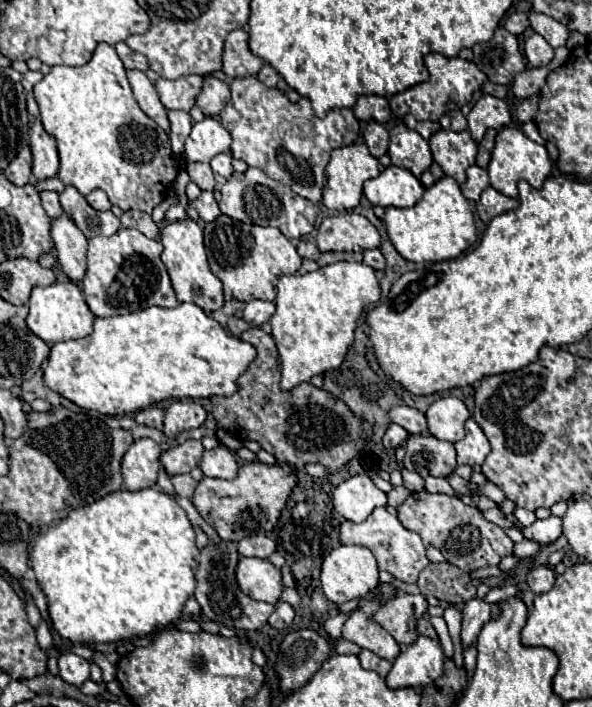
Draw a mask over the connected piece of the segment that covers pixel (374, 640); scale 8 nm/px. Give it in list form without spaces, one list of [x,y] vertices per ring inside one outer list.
[[[381,583],[379,591],[371,599],[361,599],[357,609],[345,621],[343,639],[373,651],[383,659],[393,661],[401,653],[401,647],[387,629],[383,629],[373,621],[373,613],[377,613],[377,609],[381,609],[395,595],[397,595],[397,589],[391,583]]]

